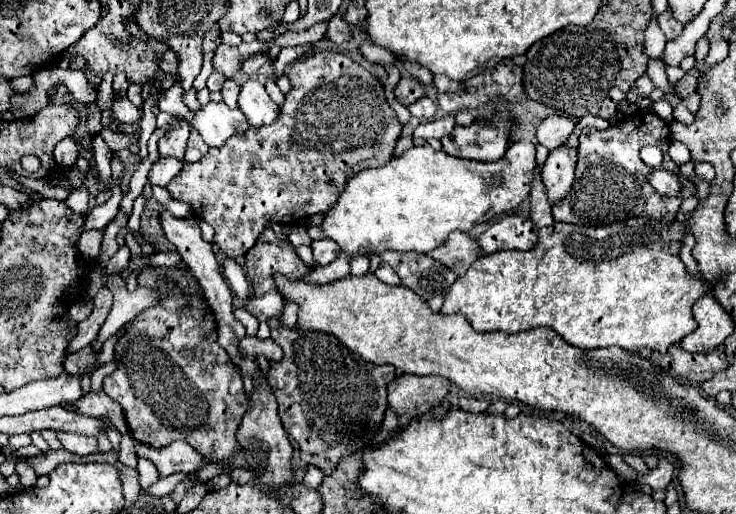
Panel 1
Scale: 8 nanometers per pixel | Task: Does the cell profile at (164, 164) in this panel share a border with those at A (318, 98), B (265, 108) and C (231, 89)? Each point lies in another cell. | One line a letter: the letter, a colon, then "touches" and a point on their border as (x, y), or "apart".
A: touches (176, 175)
B: apart
C: apart

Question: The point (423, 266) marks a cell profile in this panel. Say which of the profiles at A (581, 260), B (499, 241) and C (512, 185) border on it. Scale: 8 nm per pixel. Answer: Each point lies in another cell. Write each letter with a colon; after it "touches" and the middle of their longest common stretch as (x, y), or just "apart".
A: touches (451, 285)
B: apart
C: touches (404, 251)

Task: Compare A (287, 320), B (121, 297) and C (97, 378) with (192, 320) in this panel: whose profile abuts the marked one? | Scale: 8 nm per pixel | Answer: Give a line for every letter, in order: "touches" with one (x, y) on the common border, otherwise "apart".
A: apart
B: touches (139, 313)
C: touches (110, 373)

